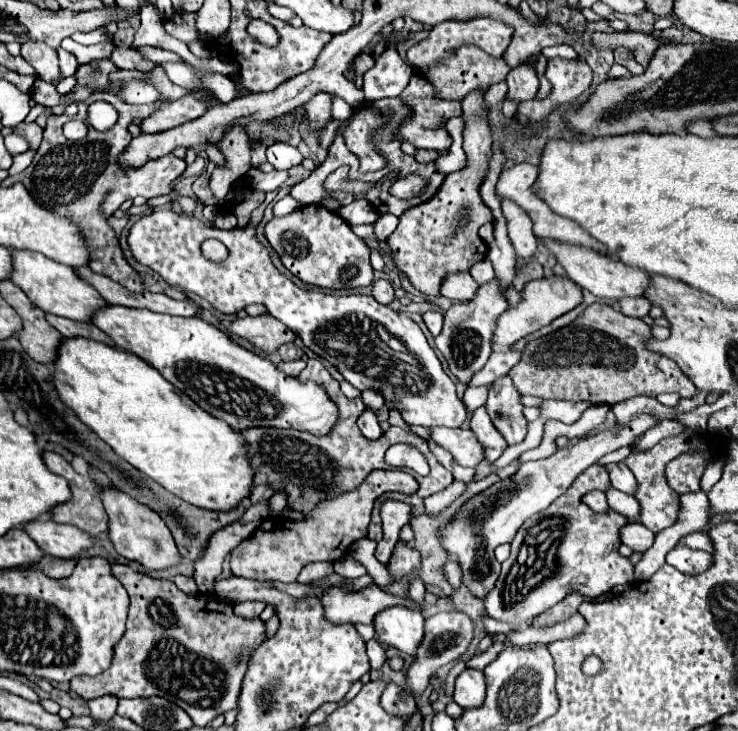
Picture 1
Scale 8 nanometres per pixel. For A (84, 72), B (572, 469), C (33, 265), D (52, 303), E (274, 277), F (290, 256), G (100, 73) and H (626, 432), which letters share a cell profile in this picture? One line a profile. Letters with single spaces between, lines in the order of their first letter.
A G
B H
C D
E
F

